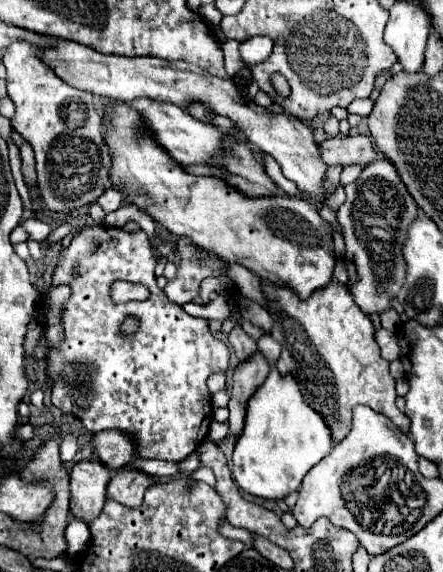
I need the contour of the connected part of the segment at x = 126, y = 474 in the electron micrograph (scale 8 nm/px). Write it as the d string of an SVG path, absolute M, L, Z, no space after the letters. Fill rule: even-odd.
M119 468L107 486L107 496L117 500L125 508L139 508L145 496L145 490L153 484L153 478L129 468Z

